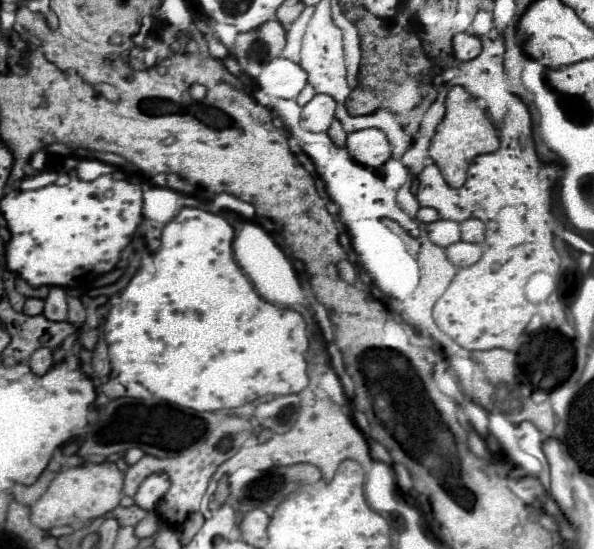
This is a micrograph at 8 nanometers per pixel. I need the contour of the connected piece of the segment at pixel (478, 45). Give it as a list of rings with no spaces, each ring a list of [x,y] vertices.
[[[456,34],[454,40],[454,56],[458,60],[472,60],[480,54],[482,50],[482,42],[478,36],[472,36],[472,34]]]

